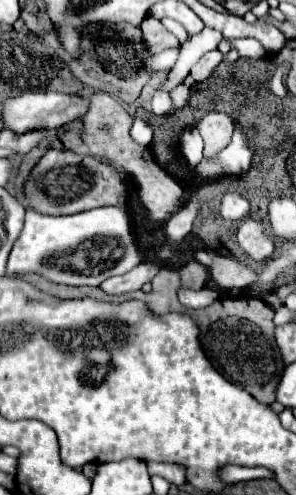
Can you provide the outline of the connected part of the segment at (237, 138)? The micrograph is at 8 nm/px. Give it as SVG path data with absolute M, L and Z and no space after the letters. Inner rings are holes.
M234 122L234 136L230 146L224 148L212 160L202 159L195 171L202 178L215 178L220 175L240 175L246 172L251 165L254 152L248 146L246 130L240 122Z

